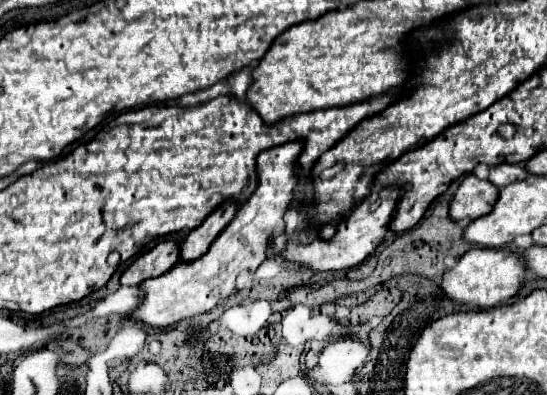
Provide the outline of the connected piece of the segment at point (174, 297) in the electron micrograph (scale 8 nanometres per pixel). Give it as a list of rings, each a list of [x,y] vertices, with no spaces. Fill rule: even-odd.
[[[287,142],[271,150],[263,150],[257,156],[257,188],[250,198],[239,206],[235,218],[213,240],[209,250],[191,262],[177,262],[169,272],[149,278],[139,284],[143,292],[141,304],[129,314],[129,318],[153,328],[167,328],[185,318],[199,316],[213,310],[221,298],[235,292],[235,280],[241,272],[255,272],[271,254],[271,242],[285,234],[283,214],[293,198],[299,164],[297,158],[303,150],[303,142]]]

